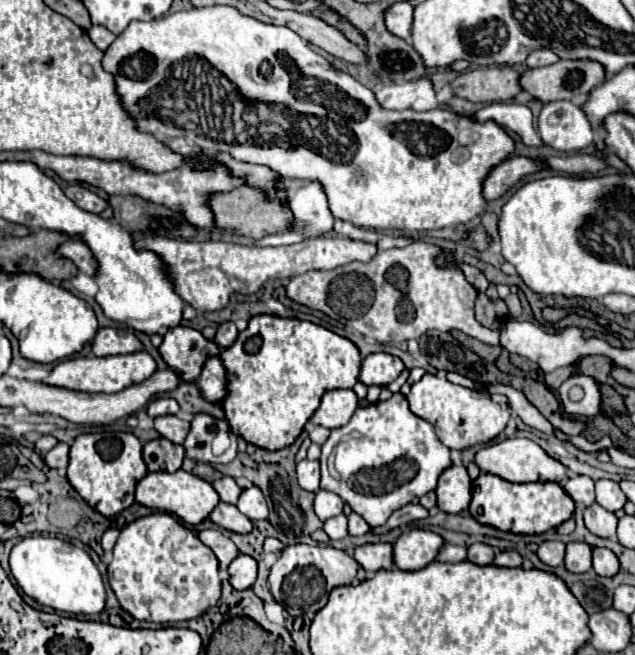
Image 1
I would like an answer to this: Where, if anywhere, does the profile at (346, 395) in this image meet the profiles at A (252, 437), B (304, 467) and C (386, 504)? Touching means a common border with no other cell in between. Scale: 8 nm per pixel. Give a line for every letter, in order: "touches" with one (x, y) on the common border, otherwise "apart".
A: touches (322, 397)
B: apart
C: touches (347, 422)

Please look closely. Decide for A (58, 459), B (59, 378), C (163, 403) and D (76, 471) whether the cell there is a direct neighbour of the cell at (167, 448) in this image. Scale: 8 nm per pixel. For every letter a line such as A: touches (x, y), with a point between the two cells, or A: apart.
A: apart
B: apart
C: apart
D: touches (143, 459)

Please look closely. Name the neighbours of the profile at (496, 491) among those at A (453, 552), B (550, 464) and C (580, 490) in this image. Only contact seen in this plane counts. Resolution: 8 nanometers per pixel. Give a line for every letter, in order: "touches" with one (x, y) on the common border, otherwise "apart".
A: apart
B: touches (522, 482)
C: touches (570, 497)

